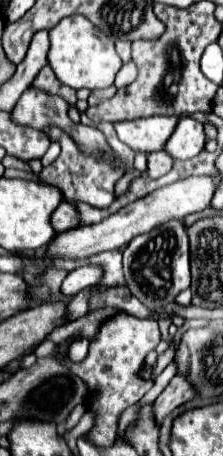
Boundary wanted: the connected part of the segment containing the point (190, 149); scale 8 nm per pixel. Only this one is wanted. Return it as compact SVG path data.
M181 116L177 128L173 130L173 136L169 136L163 150L173 160L187 160L197 156L203 150L203 146L205 146L203 124L191 116Z

